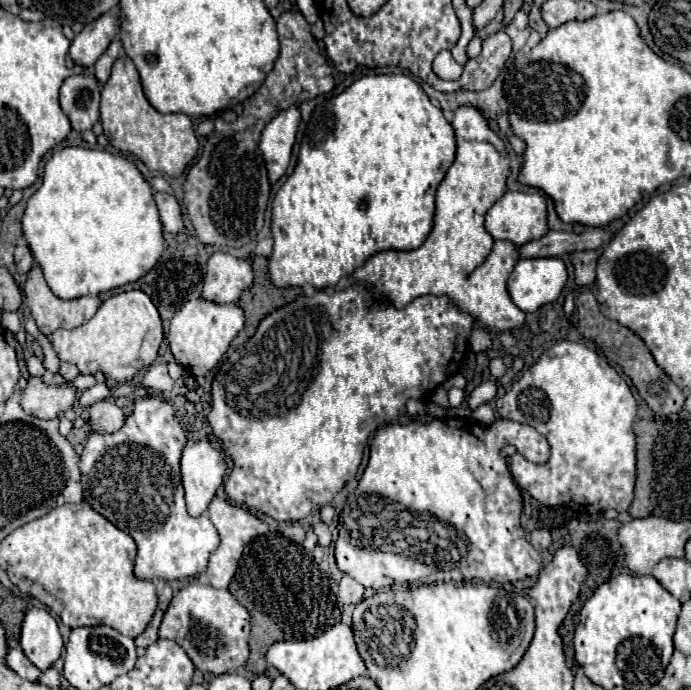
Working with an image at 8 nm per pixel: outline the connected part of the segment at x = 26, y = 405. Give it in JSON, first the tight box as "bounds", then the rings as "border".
{"bounds":[20,378,76,420],"border":[[[30,378],[20,398],[22,410],[42,420],[58,418],[62,412],[72,408],[74,402],[76,402],[76,390],[72,388],[72,384],[46,386],[42,378]]]}

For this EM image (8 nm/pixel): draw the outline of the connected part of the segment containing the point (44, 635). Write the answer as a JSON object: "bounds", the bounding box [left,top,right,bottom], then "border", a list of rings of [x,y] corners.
{"bounds":[20,608,62,668],"border":[[[30,608],[22,622],[20,646],[28,660],[40,668],[50,668],[62,654],[62,636],[56,620],[44,608]]]}

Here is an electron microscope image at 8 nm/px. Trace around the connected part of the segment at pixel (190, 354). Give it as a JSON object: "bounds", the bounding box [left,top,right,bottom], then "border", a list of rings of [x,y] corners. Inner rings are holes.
{"bounds":[168,298,244,376],"border":[[[202,298],[188,300],[172,318],[168,344],[174,358],[194,376],[210,372],[226,354],[234,336],[244,328],[244,312],[238,304],[214,304]]]}

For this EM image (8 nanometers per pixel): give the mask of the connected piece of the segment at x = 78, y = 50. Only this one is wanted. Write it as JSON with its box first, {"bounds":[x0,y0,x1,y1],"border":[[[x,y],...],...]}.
{"bounds":[70,14,118,66],"border":[[[102,14],[94,22],[86,24],[80,34],[70,44],[70,58],[78,66],[94,66],[96,60],[106,52],[110,40],[118,34],[118,18],[112,14]]]}

